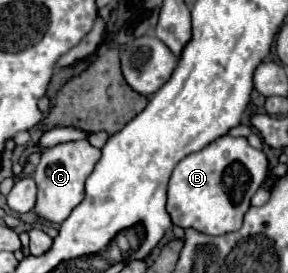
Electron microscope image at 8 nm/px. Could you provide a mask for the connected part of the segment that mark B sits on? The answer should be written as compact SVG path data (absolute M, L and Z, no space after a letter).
M222 136L202 148L200 152L188 154L184 160L180 160L170 176L168 182L168 212L172 216L174 226L180 228L194 228L198 232L218 236L218 234L228 234L234 232L242 226L242 218L246 210L250 208L250 200L254 192L262 186L270 170L268 158L262 150L256 150L248 144L246 138L234 138L234 136Z

